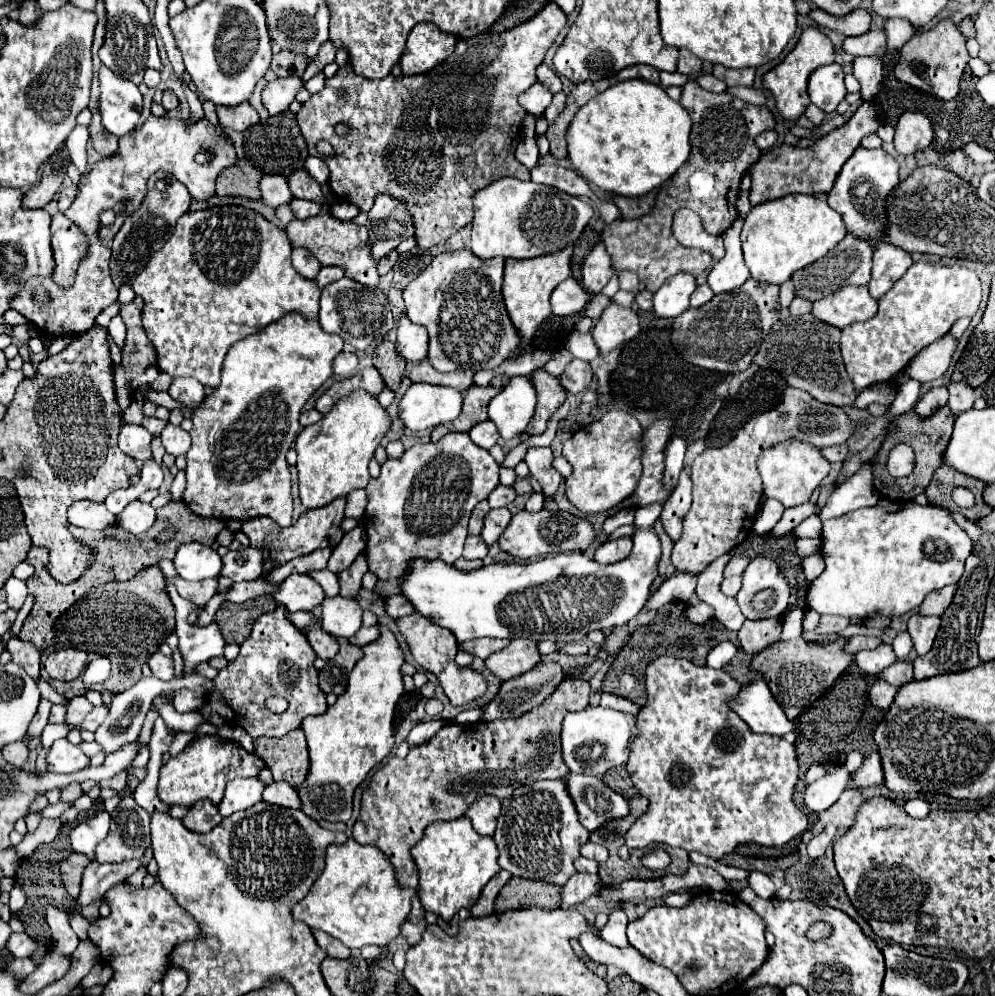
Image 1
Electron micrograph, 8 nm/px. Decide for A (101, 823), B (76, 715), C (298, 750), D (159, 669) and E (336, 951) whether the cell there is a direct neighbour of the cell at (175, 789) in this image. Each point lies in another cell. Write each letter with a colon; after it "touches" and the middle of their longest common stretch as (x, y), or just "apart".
A: apart
B: apart
C: touches (261, 758)
D: apart
E: apart

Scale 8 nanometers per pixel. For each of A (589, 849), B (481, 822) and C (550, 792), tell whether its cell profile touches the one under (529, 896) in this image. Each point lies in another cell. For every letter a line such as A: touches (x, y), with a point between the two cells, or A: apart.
A: apart
B: apart
C: touches (537, 880)

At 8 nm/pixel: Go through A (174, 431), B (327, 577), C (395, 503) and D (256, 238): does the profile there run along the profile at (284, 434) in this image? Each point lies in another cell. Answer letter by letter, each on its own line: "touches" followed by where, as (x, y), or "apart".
A: touches (190, 443)
B: apart
C: apart
D: touches (257, 333)

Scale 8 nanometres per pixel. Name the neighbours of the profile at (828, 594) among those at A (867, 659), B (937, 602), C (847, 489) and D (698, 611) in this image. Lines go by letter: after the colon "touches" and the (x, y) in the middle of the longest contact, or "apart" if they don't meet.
A: apart
B: touches (932, 592)
C: touches (850, 511)
D: apart

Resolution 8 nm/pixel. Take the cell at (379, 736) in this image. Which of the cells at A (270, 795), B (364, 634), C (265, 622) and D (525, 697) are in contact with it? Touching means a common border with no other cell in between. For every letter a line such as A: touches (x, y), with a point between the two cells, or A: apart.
A: touches (300, 798)
B: touches (374, 640)
C: touches (313, 714)
D: apart

